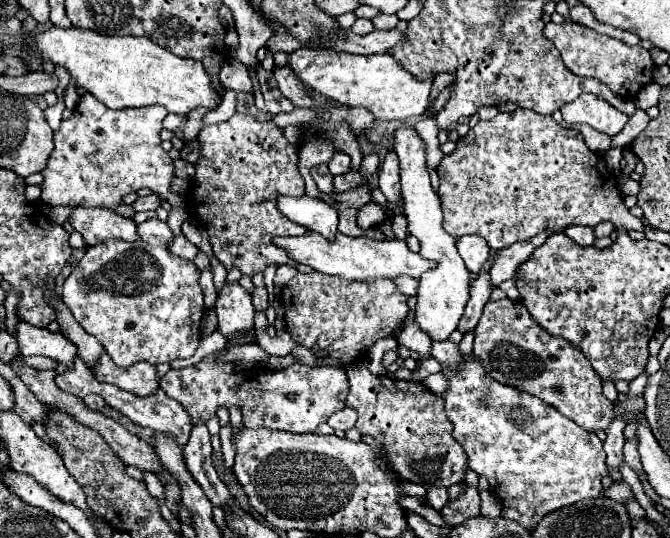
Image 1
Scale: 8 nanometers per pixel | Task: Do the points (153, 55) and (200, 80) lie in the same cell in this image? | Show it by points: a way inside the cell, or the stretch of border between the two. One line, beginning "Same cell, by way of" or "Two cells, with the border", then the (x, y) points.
Same cell, by way of (172, 75)

